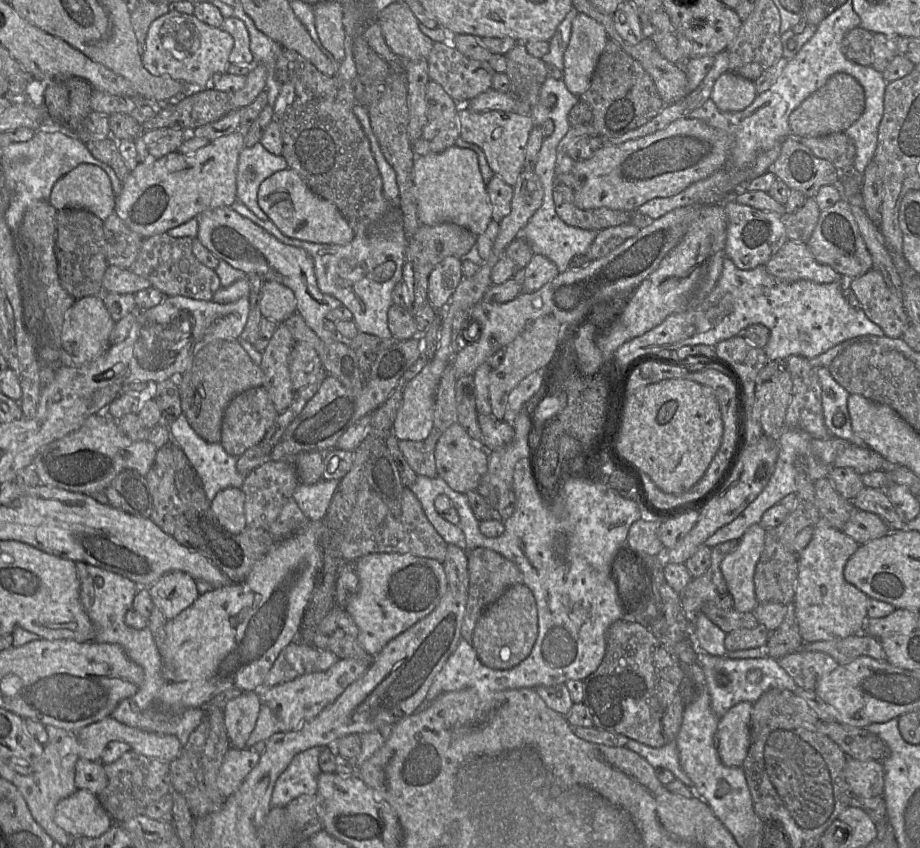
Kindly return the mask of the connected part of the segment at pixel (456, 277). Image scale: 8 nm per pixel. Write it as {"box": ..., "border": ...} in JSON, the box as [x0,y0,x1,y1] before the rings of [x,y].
{"box":[428,257,462,310],"border":[[[447,257],[430,273],[428,280],[428,302],[435,310],[445,309],[456,288],[462,281],[462,259]]]}

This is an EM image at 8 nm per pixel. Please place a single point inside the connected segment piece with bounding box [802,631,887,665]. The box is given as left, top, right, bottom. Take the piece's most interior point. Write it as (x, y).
(844, 650)

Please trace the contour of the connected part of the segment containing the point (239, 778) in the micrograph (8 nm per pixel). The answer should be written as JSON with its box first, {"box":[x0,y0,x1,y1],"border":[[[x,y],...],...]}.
{"box":[217,746,260,798],"border":[[[232,746],[226,752],[217,775],[217,786],[227,798],[238,790],[245,777],[257,765],[260,754],[249,748]]]}

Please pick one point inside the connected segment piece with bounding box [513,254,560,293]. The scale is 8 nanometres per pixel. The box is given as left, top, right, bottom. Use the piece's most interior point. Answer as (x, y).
(540, 270)

